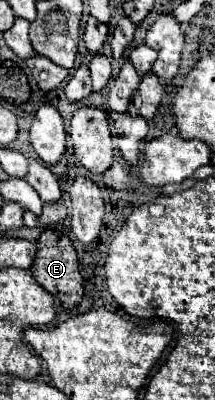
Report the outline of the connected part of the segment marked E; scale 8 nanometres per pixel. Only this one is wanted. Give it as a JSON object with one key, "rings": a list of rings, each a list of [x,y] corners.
{"rings":[[[44,229],[38,243],[36,243],[36,257],[34,257],[34,263],[32,263],[32,275],[34,279],[50,293],[54,295],[62,307],[66,309],[74,309],[82,295],[84,295],[84,287],[82,287],[82,277],[80,277],[80,271],[78,271],[78,257],[76,257],[76,249],[70,241],[68,235],[60,233],[60,231],[54,231],[54,229]]]}

